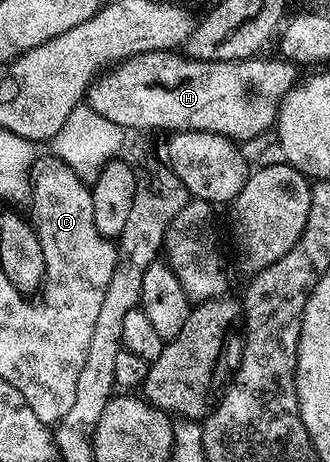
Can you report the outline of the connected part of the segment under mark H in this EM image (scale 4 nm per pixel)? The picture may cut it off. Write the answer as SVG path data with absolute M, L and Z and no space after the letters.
M175 50L147 51L97 78L88 88L86 103L125 129L209 131L233 141L247 141L263 136L275 124L280 102L298 82L297 64L283 57L264 58L198 63Z

